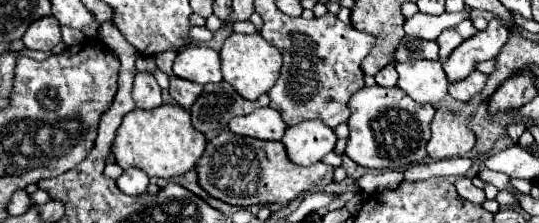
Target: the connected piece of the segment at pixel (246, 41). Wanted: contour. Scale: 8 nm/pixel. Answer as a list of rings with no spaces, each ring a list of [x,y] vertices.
[[[231,33],[219,51],[221,55],[221,71],[223,79],[243,97],[249,101],[255,101],[259,95],[267,93],[273,85],[275,79],[279,77],[281,69],[281,55],[275,47],[271,47],[259,33],[253,35],[241,35],[241,33]]]

